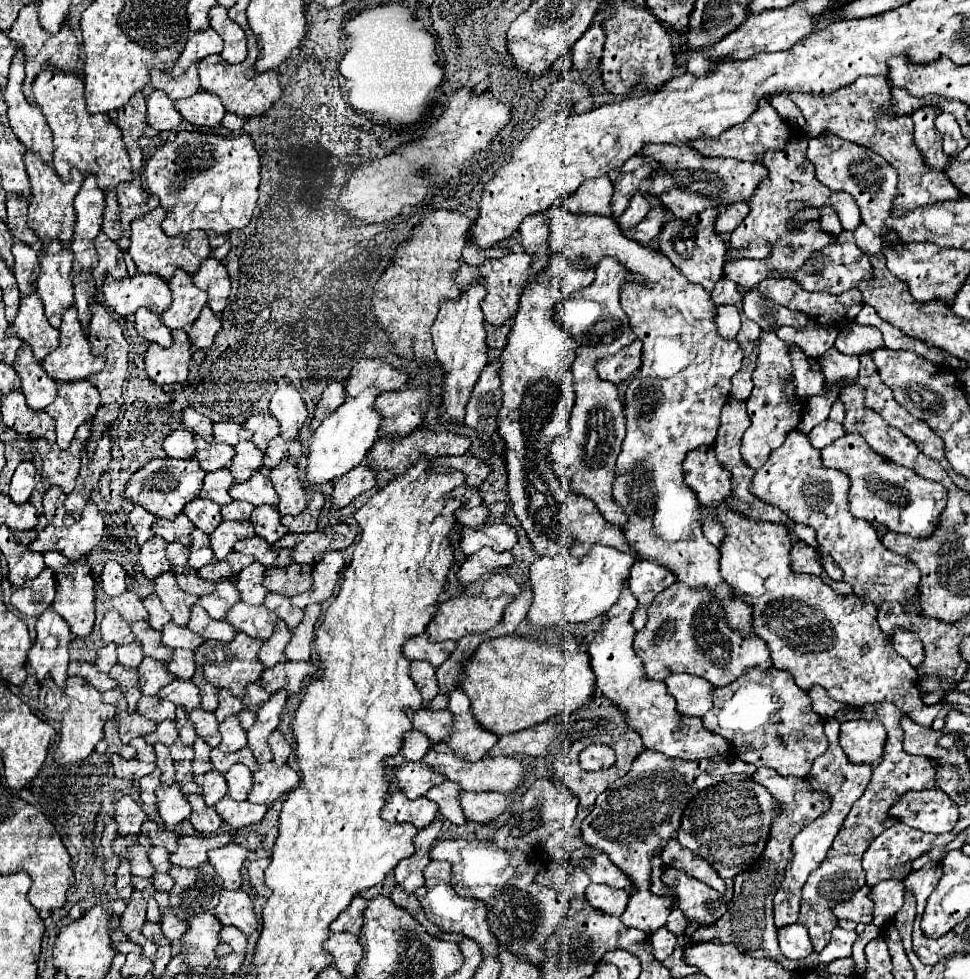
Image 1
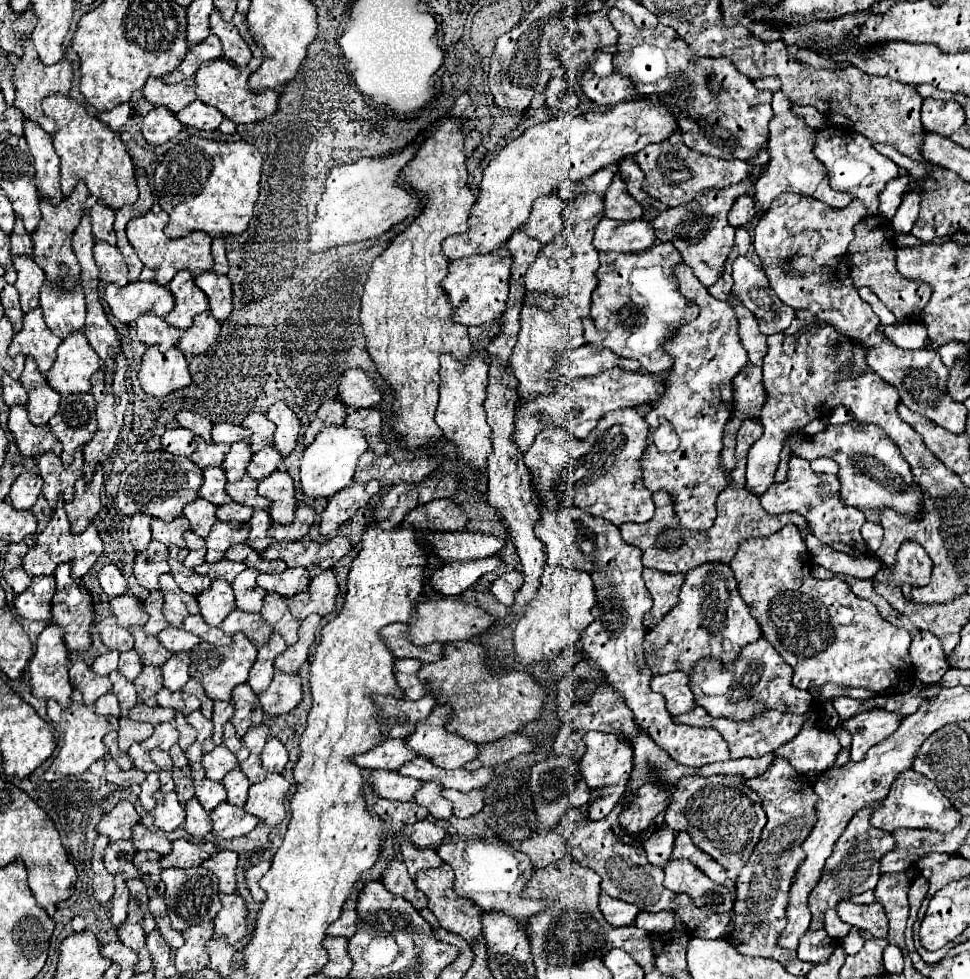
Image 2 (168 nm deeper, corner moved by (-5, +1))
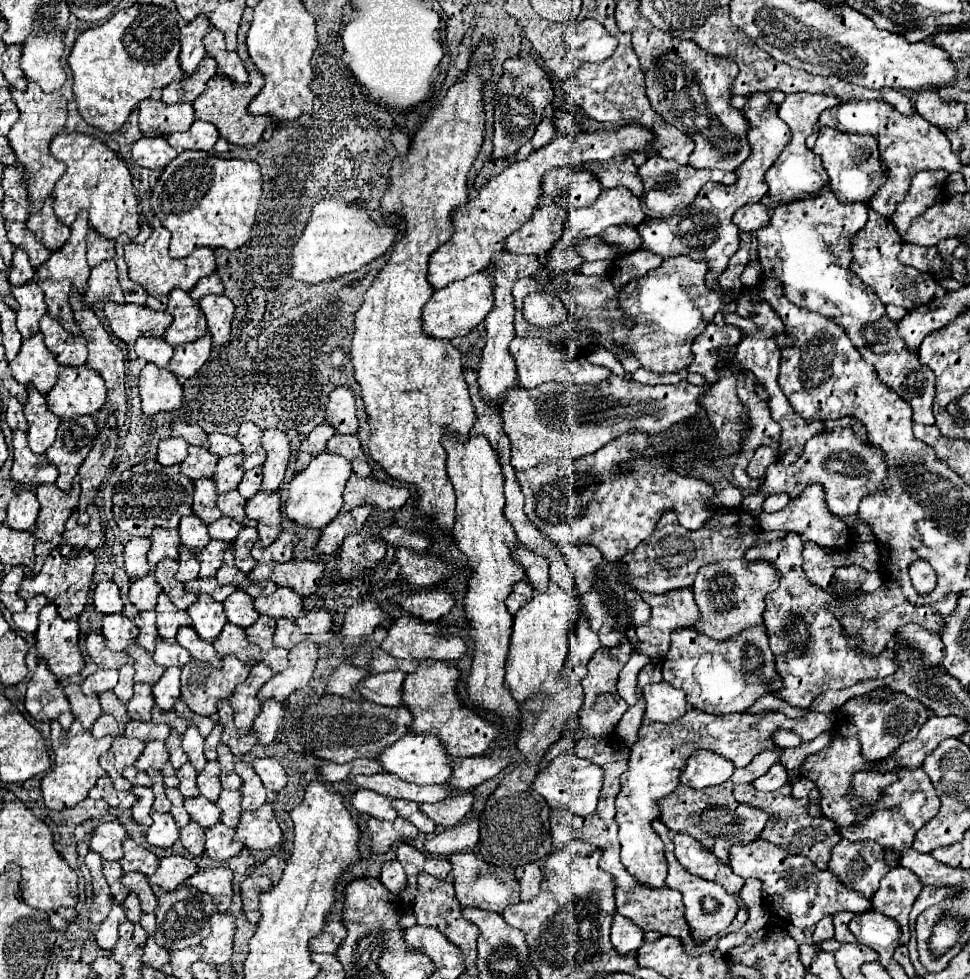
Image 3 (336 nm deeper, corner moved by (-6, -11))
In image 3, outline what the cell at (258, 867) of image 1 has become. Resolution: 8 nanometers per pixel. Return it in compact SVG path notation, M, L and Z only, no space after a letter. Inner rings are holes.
M252 876L246 878L240 884L240 892L242 892L242 910L244 916L250 922L258 922L260 920L260 912L258 912L258 894L268 890L272 886L272 880L268 876Z

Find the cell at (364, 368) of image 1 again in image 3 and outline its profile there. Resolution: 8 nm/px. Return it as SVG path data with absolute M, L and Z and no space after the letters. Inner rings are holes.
M338 386L330 392L330 400L326 406L326 420L340 434L356 434L360 420L354 392L346 386Z

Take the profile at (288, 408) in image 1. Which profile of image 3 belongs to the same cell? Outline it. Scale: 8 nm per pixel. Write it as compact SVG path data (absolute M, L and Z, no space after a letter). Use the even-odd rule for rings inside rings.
M266 428L262 436L262 446L266 450L262 490L276 492L278 486L284 482L284 472L290 462L290 438L276 428Z

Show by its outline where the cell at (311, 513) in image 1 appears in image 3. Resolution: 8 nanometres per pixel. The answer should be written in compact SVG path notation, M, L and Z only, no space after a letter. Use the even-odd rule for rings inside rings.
M280 532L280 538L276 538L274 544L270 546L254 546L252 548L252 558L262 562L272 562L272 560L278 560L278 562L288 562L292 560L292 550L294 546L298 544L298 534L294 532Z

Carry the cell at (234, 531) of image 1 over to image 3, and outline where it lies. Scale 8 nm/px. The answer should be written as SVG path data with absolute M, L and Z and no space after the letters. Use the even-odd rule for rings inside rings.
M210 540L208 546L198 554L198 562L200 562L202 578L214 576L220 566L226 566L232 562L232 542Z

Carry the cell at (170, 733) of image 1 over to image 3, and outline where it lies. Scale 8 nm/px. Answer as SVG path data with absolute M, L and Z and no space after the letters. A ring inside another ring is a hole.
M152 740L152 742L146 742L146 748L144 748L144 752L140 754L140 758L136 760L134 766L138 770L148 770L148 768L160 770L166 762L168 762L168 750L164 748L164 742Z

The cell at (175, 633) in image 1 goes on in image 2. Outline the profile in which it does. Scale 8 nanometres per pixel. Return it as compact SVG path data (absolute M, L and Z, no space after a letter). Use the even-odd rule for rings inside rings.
M165 628L163 632L159 632L157 640L163 644L163 648L167 648L169 652L181 652L181 650L191 650L193 646L199 644L199 638L187 630L181 628Z

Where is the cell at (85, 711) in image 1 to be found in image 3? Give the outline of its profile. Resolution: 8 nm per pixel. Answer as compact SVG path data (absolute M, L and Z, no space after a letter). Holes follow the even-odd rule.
M56 720L50 722L52 728L52 746L54 746L54 754L56 754L56 766L42 778L42 796L44 796L44 804L52 810L64 810L70 808L74 804L78 804L80 800L84 800L90 792L90 788L96 784L96 780L100 776L106 776L104 768L98 764L98 758L110 750L112 746L112 736L104 736L100 740L96 740L90 730L84 730L80 720L74 720L72 726L68 730L64 730Z

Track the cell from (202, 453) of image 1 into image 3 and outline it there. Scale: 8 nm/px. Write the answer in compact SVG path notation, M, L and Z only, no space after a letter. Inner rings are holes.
M188 446L188 458L180 464L180 470L190 480L212 478L218 464L218 456L210 454L204 446Z

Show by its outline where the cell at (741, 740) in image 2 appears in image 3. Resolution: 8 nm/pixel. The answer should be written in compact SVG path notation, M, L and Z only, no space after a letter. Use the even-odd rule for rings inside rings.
M688 710L678 722L660 724L652 722L640 728L638 742L630 748L630 762L628 770L620 776L620 794L616 796L616 822L620 824L618 840L622 846L620 858L624 868L642 884L652 888L664 886L666 878L666 858L664 858L664 844L660 836L652 828L652 820L660 816L660 800L672 794L680 780L678 770L684 768L686 758L698 750L706 748L720 756L726 756L734 762L736 768L746 768L754 756L764 750L782 752L776 748L772 736L776 730L784 728L796 732L802 742L812 742L820 732L828 730L834 724L832 716L820 712L808 712L802 718L786 718L780 712L764 712L764 714L730 714L730 716L712 716L700 710Z

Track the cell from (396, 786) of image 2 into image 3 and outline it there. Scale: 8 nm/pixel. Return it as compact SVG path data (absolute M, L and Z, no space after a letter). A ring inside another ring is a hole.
M358 790L352 798L352 806L360 812L360 814L370 814L374 818L380 820L396 820L398 812L396 808L392 808L394 800L388 796L380 796L376 792L370 790Z

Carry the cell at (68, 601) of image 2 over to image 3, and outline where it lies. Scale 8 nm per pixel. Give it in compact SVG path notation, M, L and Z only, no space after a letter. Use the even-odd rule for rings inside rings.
M48 604L40 612L40 626L36 630L36 650L46 658L50 672L56 678L78 674L84 668L84 656L78 646L80 626L78 620L64 620L56 604Z

